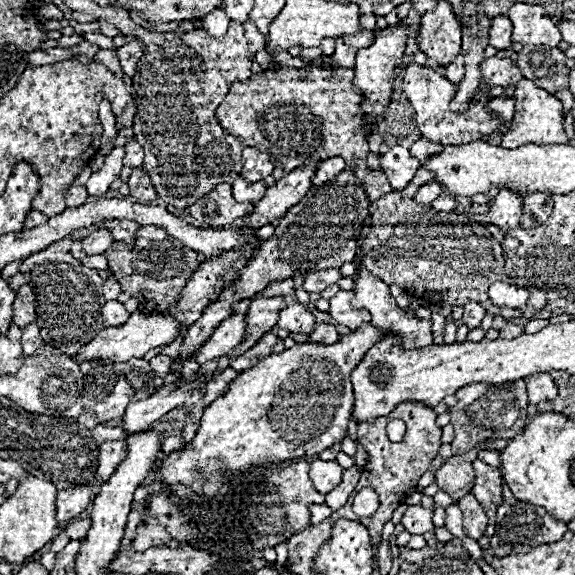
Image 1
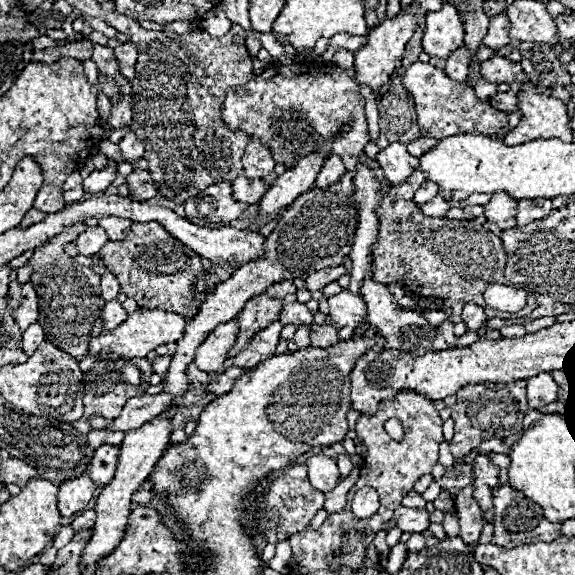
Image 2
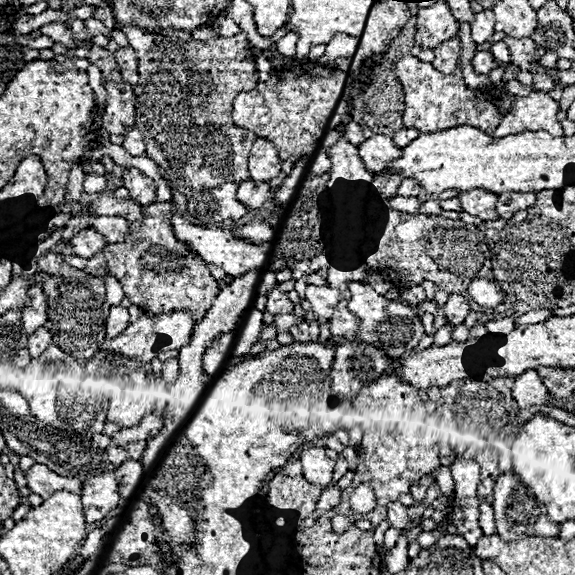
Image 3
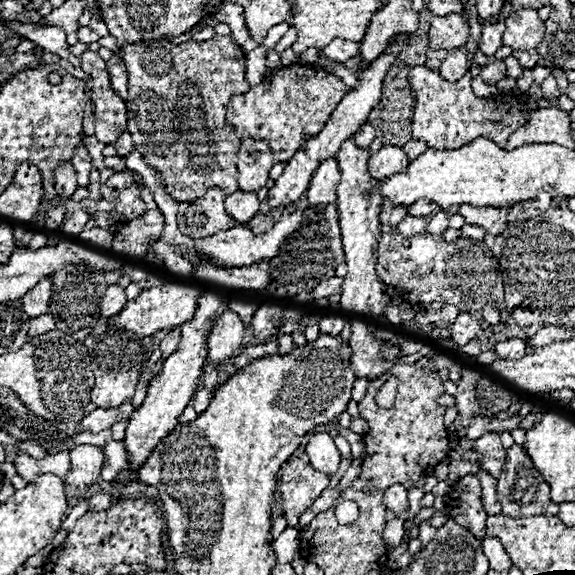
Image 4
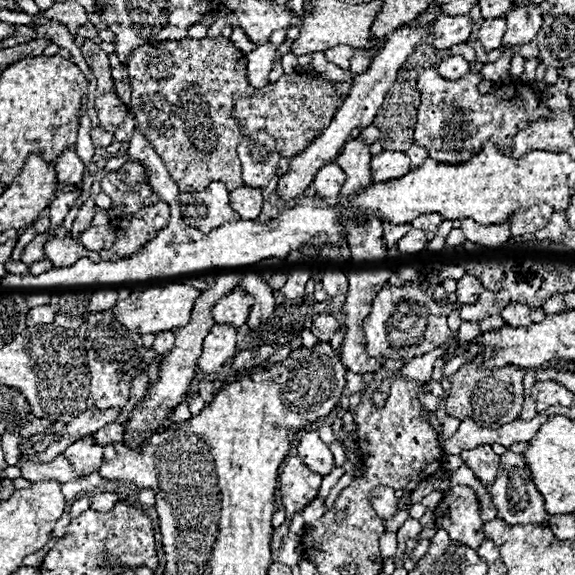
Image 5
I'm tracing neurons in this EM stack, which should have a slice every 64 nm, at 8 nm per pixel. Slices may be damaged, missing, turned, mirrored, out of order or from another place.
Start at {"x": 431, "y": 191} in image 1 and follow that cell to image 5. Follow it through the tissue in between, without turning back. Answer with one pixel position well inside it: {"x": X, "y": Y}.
{"x": 427, "y": 223}

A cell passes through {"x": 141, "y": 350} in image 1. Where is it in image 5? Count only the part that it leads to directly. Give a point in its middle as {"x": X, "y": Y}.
{"x": 159, "y": 310}

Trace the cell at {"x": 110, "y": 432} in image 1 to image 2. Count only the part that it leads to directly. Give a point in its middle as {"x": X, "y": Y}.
{"x": 97, "y": 438}

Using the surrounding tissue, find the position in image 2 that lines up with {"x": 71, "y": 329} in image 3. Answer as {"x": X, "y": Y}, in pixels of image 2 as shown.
{"x": 66, "y": 324}

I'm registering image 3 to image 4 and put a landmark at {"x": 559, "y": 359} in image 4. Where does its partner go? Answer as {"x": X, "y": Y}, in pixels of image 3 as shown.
{"x": 552, "y": 337}

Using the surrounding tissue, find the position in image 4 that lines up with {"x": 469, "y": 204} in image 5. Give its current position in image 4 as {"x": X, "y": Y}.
{"x": 466, "y": 190}

